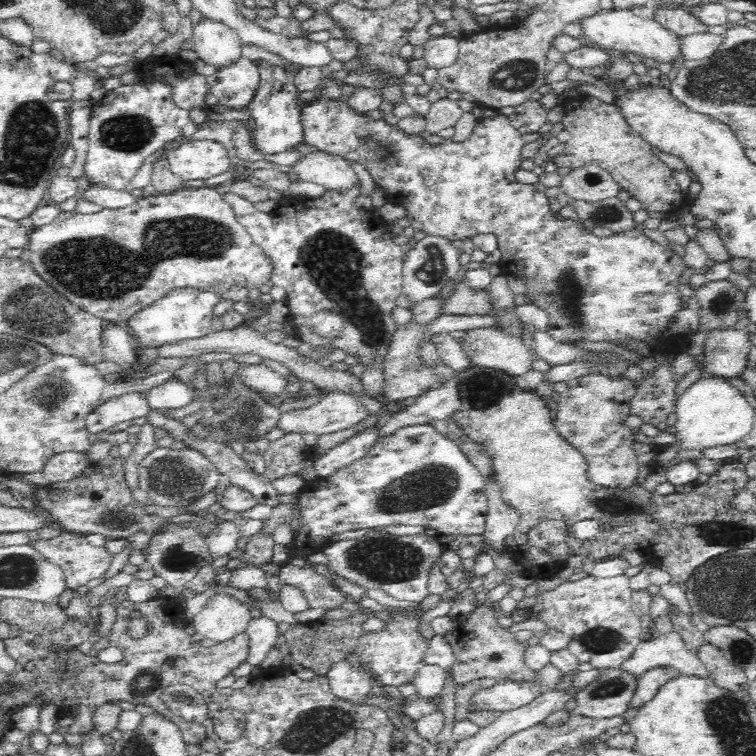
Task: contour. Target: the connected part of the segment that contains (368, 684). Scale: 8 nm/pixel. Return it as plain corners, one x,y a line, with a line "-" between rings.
348,661
335,664
327,674
332,693
337,699
352,705
370,704
373,679
362,668
351,665

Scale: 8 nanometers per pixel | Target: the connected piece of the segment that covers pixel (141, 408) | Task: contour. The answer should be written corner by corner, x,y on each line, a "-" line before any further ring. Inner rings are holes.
125,393
99,404
84,420
88,434
98,434
115,424
144,418
153,408
144,399
144,393

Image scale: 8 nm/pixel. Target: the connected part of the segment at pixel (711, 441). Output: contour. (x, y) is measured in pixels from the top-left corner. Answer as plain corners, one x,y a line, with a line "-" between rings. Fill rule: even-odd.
719,377
701,378
690,385
676,400
677,446
686,450
708,450
718,446
730,446
742,440
753,427
754,407
748,404
736,387

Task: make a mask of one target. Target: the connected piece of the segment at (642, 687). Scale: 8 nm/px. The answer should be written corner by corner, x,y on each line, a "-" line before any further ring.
673,666
648,668
638,677
638,688
632,699
631,707
642,707
648,704
667,682
678,678
680,675
682,675
680,671

